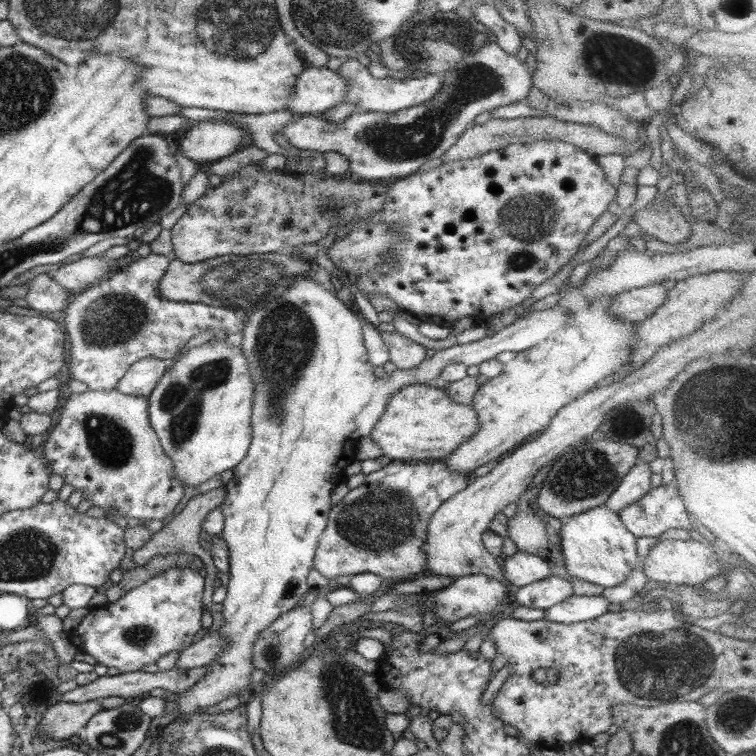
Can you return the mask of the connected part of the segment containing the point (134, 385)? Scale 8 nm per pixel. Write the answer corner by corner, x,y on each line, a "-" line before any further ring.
148,357
132,364
128,373
118,383
117,391
130,396
149,397
167,372
168,362
162,359

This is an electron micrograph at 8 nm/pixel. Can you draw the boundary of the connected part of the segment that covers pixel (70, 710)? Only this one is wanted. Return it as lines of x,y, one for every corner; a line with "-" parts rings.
99,700
76,704
62,702
44,713
44,717
40,719
39,731
47,739
68,739
82,733
92,717
102,710

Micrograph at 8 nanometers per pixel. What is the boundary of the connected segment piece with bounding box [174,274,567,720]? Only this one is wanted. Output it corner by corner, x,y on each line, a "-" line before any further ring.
307,274
292,280
290,284
290,278
282,278
270,292
270,296
276,297
276,300
266,306
268,310
254,312
243,328
244,336
239,347
242,356
248,361
248,374
254,382
252,438
244,460
233,468
233,479
225,484
227,493
221,504
225,518
222,538
229,548
230,583
222,602
224,625
216,634
226,640
226,649
220,653
220,657
203,667
203,678
186,692
181,692
176,699
176,719
186,720
188,716
201,713
203,708
216,705
231,696
240,697
244,690
250,690
250,675
255,669
251,661
252,646
264,628
300,605
311,591
307,577
313,569
319,537
327,527
332,508
330,493
347,479
344,469
357,460
354,452
357,442
364,436
370,436
391,396
402,387
428,384
430,380
441,376
440,373
448,365
459,363
466,367
479,366
482,362
494,359
500,352
519,353
528,350
552,336
567,313
559,303
549,309
534,311
524,319
512,321
493,336
467,344
456,343
424,359
416,368
397,369
390,379
380,380
374,374
375,367
369,362
361,322
355,311
346,307
320,283
310,279
310,274

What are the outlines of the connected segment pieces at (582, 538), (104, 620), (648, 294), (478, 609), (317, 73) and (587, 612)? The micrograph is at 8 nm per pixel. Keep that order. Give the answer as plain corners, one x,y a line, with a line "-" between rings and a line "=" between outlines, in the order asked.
605,505
600,508
590,508
586,512
572,516
572,520
568,520
568,524
561,529
560,536
562,536
561,563
574,579
586,580
586,582
596,584
604,589
612,588
622,584
635,569
641,567
640,557
636,552
637,538
624,526
620,516
=
172,568
168,569
165,572
162,572
160,575
144,582
138,588
134,588
127,592
127,594
120,598
118,601
110,604
106,604
101,608
93,608
90,613
82,620
79,624
78,628
71,630
68,632
68,639
76,647
78,652
86,653
92,658
95,658
99,664
104,664
108,668
118,668
120,672
136,672
137,670
142,670
144,666
148,666
148,664
156,664
160,658
166,656
166,654
176,651
178,653
182,653
188,647
194,645
194,636
196,636
197,632
200,632
202,627
202,615
204,610
204,604
202,604
202,599
204,598
204,586
205,586
205,578
199,574
199,569
194,568
=
665,283
633,288
616,295
609,311
624,321
636,324
654,314
656,309
666,302
667,296
=
482,574
462,576
447,588
434,592
436,620
454,623
474,616
478,620
493,613
508,595
500,581
=
309,65
300,73
296,87
292,90
292,95
290,95
288,107
284,108
284,110
305,115
321,114
329,110
329,108
344,102
346,93
348,93
348,81
343,76
328,69
328,67
316,68
=
572,596
548,608
544,620
564,624
589,622
607,614
608,605
602,596

